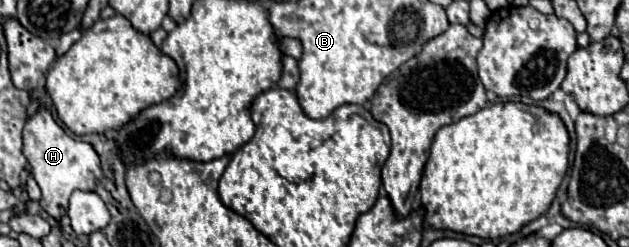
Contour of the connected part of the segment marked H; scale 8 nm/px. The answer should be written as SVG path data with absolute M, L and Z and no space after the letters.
M48 109L38 111L32 119L26 121L22 153L32 167L32 175L36 179L38 187L42 189L40 205L54 219L58 219L60 215L66 213L68 197L74 189L94 191L98 181L102 179L100 159L98 159L96 151L92 149L92 145L70 139L70 135L64 129L60 129L60 125L54 121L54 117Z

